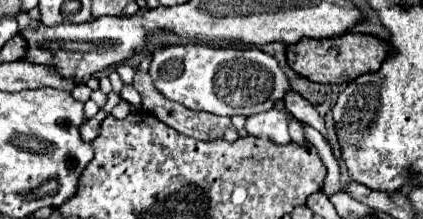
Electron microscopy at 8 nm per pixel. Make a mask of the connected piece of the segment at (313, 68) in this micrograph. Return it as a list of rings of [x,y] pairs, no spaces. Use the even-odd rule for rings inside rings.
[[[346,32],[338,38],[326,38],[326,40],[312,40],[302,38],[298,44],[286,46],[286,60],[288,66],[298,72],[300,76],[308,78],[310,82],[318,84],[348,84],[360,74],[374,72],[380,68],[380,64],[386,60],[390,52],[390,46],[384,40],[378,40],[370,34],[352,34]]]

